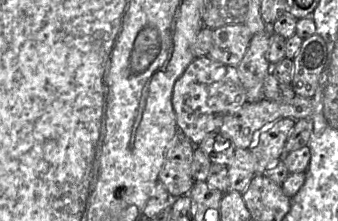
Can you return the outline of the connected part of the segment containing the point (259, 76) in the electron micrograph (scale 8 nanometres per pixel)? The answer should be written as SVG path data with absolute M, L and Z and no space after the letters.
M270 27L252 35L244 57L237 65L239 79L247 94L247 102L256 102L265 98L263 83L272 68L267 59L270 36Z

